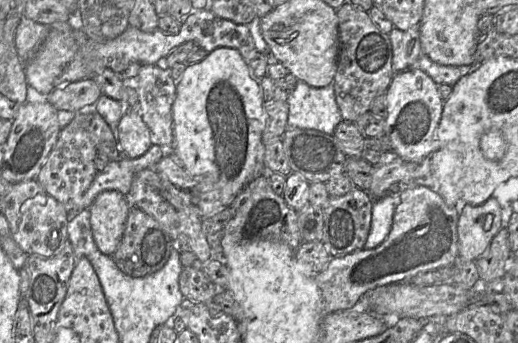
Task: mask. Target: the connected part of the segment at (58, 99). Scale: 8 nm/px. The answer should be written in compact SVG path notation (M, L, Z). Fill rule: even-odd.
M88 78L72 82L65 87L58 87L47 96L47 102L57 111L77 112L95 105L101 95L102 92L96 82Z

